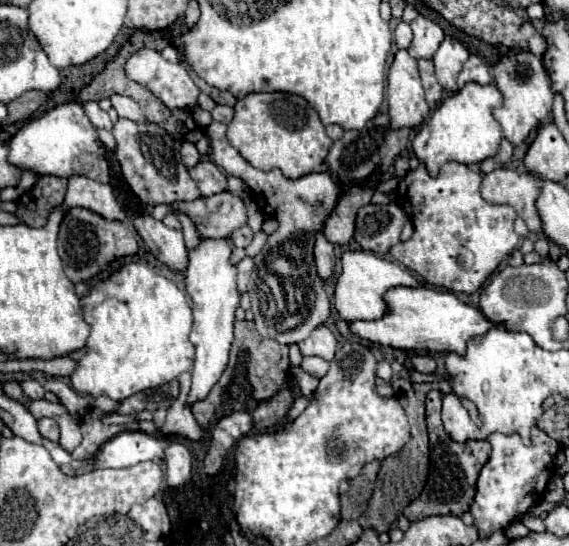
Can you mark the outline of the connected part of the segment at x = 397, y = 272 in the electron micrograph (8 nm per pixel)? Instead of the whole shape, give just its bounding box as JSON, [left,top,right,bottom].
[335,250,419,322]

